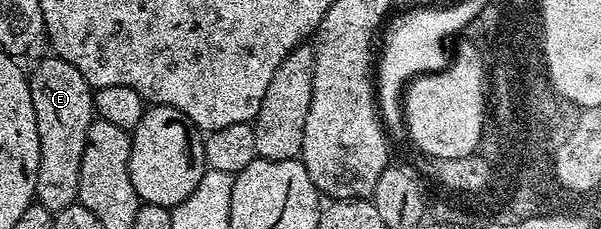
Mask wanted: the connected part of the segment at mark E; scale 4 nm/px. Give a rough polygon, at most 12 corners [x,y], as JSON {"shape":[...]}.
{"shape":[[47,54],[29,72],[40,137],[34,197],[78,202],[94,91]]}

